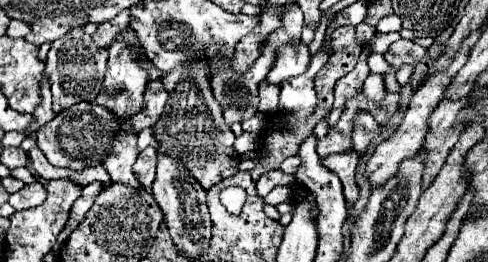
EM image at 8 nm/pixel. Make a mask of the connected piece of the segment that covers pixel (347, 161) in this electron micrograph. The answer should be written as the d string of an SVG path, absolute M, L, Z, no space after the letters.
M350 148L346 152L342 152L342 154L330 154L330 156L326 156L326 158L320 160L322 166L326 166L330 172L334 172L334 174L340 176L348 208L352 208L352 204L358 198L358 186L356 186L356 180L354 180L358 158L360 158L358 152Z

